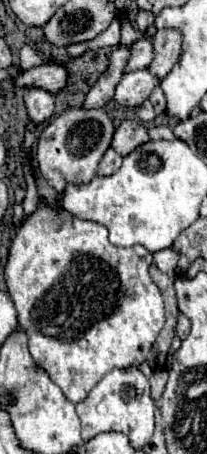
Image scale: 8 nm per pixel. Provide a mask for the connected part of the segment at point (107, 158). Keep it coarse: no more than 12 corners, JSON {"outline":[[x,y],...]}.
{"outline":[[108,148],[98,176],[110,176],[120,168],[122,156]]}

